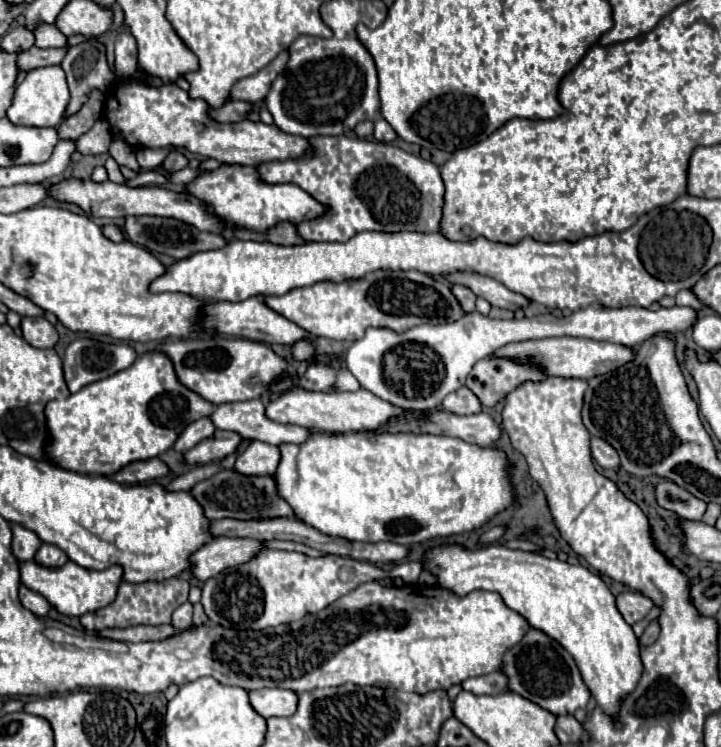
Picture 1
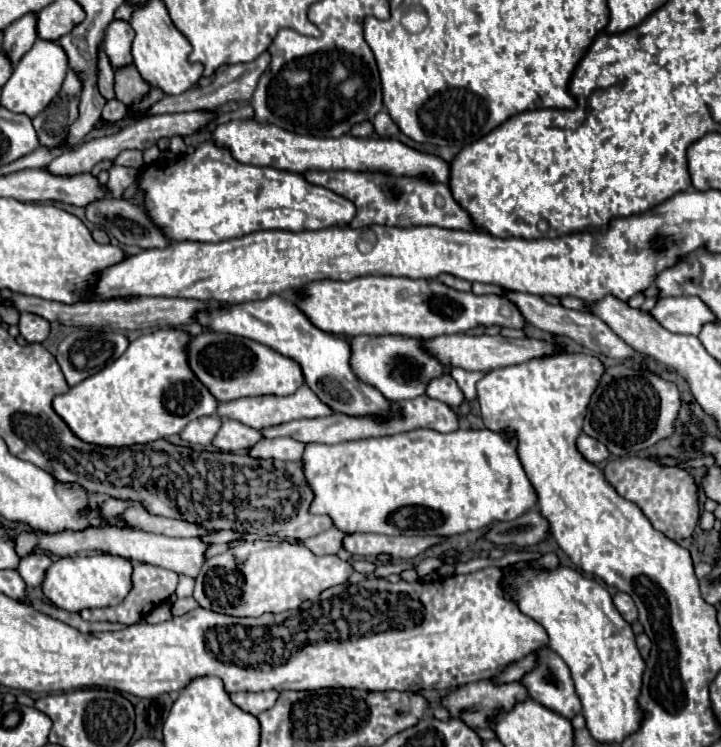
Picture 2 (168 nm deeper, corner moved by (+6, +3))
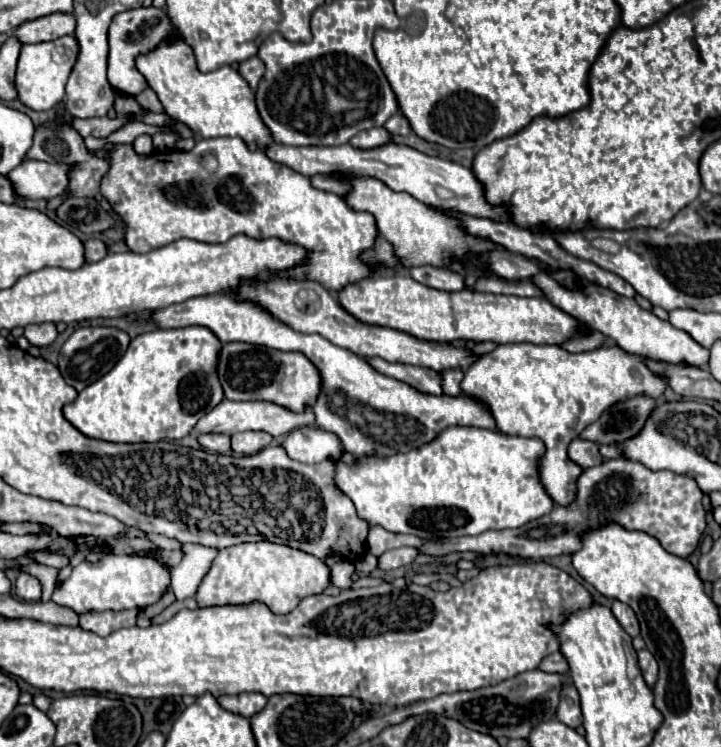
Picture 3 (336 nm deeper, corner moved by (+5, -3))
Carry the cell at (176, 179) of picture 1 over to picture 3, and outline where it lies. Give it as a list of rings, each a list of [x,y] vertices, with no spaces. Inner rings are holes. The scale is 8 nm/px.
[[[147,134],[136,138],[133,142],[133,147],[138,154],[151,154],[151,152],[154,152],[152,138]]]

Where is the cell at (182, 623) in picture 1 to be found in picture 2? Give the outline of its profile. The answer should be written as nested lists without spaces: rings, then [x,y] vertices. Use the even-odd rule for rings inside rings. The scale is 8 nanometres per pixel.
[[[166,602],[166,604],[158,606],[158,608],[154,608],[154,610],[146,616],[146,622],[158,624],[158,622],[166,622],[166,620],[170,620],[170,618],[174,618],[174,614],[172,614],[172,604]]]

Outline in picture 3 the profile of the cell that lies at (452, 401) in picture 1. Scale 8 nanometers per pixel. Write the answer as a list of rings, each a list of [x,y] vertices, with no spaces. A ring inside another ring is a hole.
[[[379,356],[375,358],[365,358],[377,372],[391,376],[395,380],[407,382],[411,386],[415,386],[421,392],[427,394],[441,394],[441,384],[439,384],[439,376],[435,370],[431,368],[419,368],[419,366],[411,366],[411,364],[401,364],[401,362],[387,362]]]

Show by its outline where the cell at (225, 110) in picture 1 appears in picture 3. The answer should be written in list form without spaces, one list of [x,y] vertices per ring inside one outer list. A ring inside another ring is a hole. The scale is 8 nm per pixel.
[[[23,160],[23,164],[13,168],[7,178],[15,188],[15,196],[25,200],[47,200],[67,190],[69,166],[41,160]]]

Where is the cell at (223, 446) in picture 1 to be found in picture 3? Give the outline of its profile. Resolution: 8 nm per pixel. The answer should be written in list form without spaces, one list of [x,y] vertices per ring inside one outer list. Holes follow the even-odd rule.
[[[239,432],[231,436],[231,448],[237,454],[257,454],[273,442],[273,436],[267,432]]]

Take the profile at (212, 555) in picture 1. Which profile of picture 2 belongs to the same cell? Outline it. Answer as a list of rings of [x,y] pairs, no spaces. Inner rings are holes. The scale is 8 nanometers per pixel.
[[[88,528],[84,532],[60,532],[60,534],[40,534],[40,532],[28,532],[16,536],[16,552],[20,556],[32,552],[32,550],[48,550],[50,554],[58,556],[70,556],[70,554],[80,554],[80,552],[92,552],[92,550],[102,550],[110,554],[118,554],[122,558],[132,558],[138,562],[154,564],[160,568],[168,568],[176,574],[184,574],[190,578],[196,578],[200,574],[200,568],[206,560],[206,550],[210,548],[208,542],[202,538],[168,538],[160,534],[150,534],[142,530],[132,530],[132,528]]]

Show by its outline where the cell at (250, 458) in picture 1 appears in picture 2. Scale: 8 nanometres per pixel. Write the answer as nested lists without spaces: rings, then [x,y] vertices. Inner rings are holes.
[[[262,438],[260,442],[256,442],[248,454],[252,458],[274,458],[274,460],[298,460],[302,456],[304,444],[296,442],[292,438],[274,438],[274,440],[266,440]]]

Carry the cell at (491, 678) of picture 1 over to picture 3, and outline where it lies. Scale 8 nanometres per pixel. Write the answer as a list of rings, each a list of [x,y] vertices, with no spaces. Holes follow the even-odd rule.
[[[555,652],[555,654],[549,654],[547,658],[543,658],[539,670],[543,670],[543,672],[569,672],[567,660],[561,652]]]

